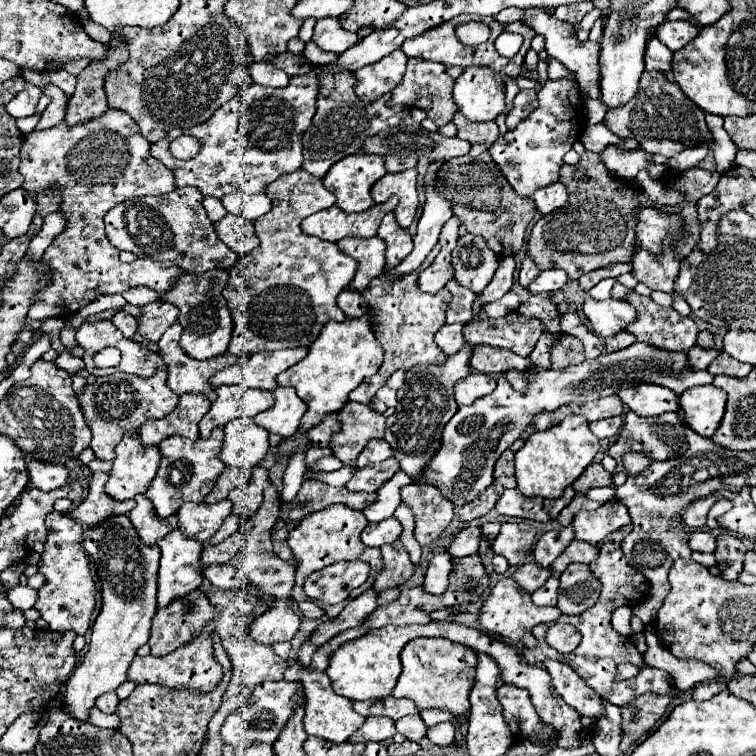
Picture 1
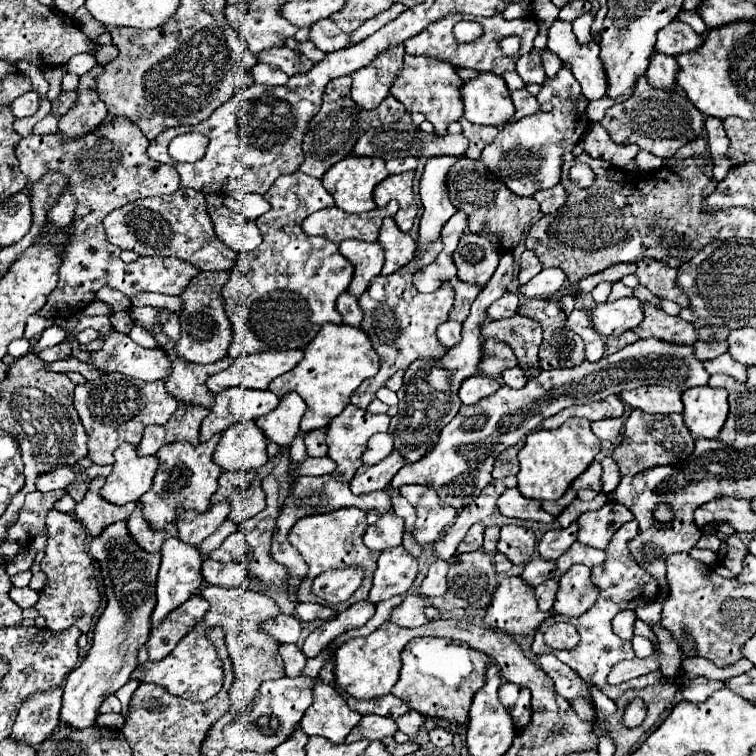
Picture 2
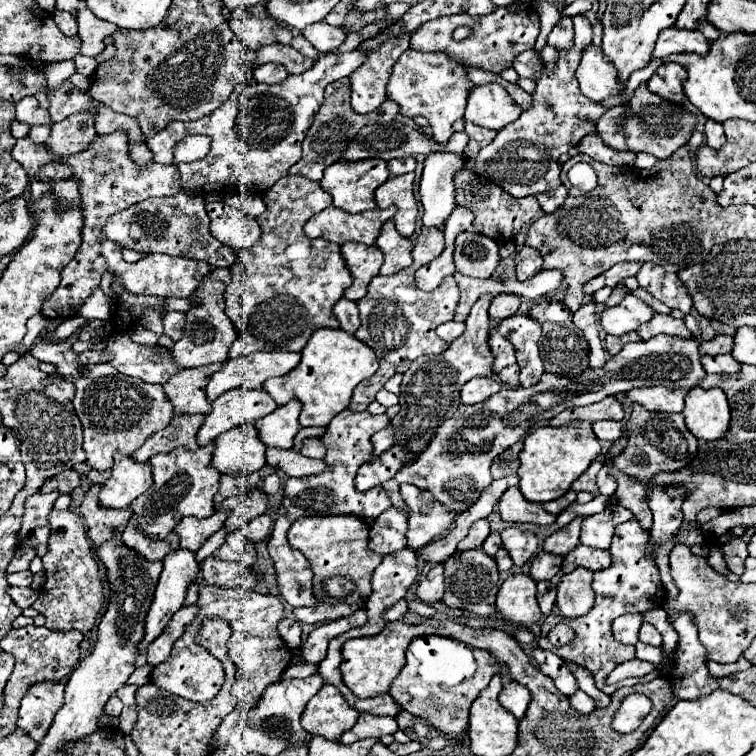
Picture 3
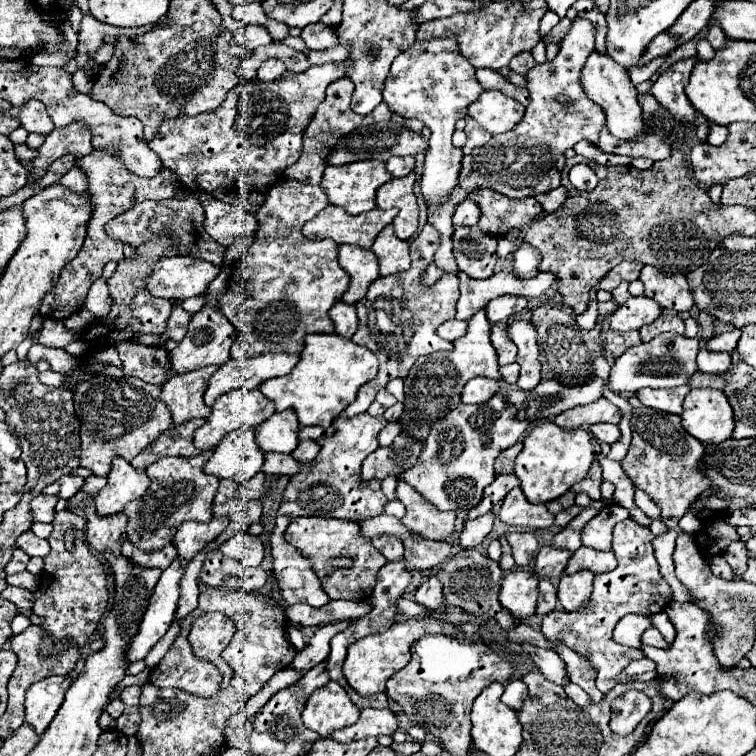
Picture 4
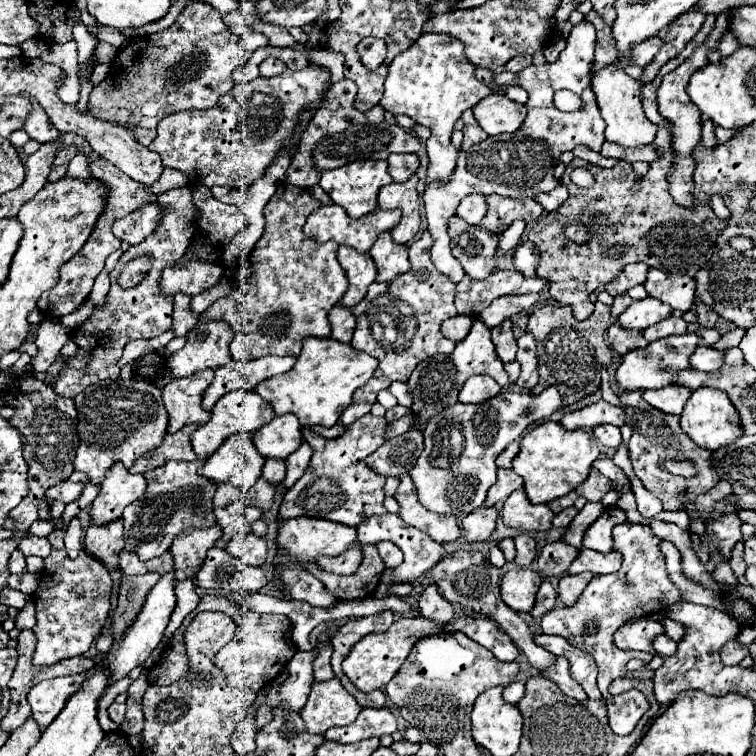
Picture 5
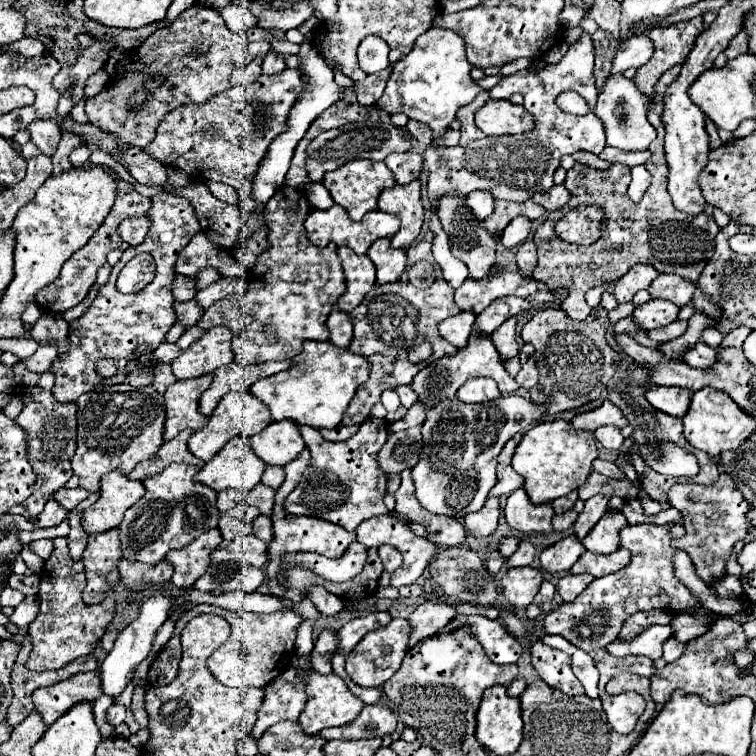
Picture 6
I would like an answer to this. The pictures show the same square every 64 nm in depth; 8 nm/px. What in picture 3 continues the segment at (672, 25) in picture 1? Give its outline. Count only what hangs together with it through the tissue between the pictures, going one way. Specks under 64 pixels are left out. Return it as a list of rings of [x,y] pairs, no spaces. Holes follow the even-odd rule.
[[[664,28],[656,40],[656,48],[652,52],[654,58],[666,58],[676,52],[696,52],[696,54],[706,54],[708,52],[708,40],[698,30],[688,30],[688,28]]]

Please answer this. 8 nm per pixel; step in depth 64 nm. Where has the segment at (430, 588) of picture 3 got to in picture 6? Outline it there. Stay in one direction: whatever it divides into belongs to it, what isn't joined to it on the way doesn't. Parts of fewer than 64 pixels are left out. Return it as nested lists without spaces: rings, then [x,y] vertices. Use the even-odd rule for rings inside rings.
[[[426,600],[422,602],[408,618],[412,626],[412,636],[410,636],[410,646],[414,646],[418,640],[428,638],[438,634],[452,618],[456,610],[440,600]]]

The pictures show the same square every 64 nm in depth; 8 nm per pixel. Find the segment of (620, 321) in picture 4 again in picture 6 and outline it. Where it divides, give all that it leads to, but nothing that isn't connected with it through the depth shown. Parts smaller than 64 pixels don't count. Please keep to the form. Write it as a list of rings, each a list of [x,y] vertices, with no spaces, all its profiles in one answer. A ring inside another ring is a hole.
[[[648,300],[640,306],[636,306],[630,316],[636,326],[640,326],[644,330],[652,330],[652,328],[660,328],[660,326],[674,322],[678,318],[678,310],[680,308],[676,308],[668,300]]]

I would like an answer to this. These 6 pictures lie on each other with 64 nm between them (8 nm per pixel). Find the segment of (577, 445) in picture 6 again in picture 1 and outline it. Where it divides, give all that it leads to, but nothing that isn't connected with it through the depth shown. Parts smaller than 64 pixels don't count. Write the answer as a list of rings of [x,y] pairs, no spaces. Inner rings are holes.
[[[568,416],[560,424],[544,430],[532,432],[524,446],[514,454],[516,460],[516,480],[518,490],[524,496],[542,496],[542,498],[558,498],[566,486],[570,486],[584,468],[598,454],[598,438],[592,436],[588,428],[588,420],[582,416]]]

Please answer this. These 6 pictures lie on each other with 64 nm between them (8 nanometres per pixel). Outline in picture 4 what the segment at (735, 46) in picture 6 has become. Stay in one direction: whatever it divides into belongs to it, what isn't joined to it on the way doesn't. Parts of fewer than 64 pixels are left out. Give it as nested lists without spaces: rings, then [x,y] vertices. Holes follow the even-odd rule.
[[[712,24],[710,30],[708,30],[708,42],[714,46],[714,48],[722,48],[726,44],[726,34],[720,30],[718,24]]]

